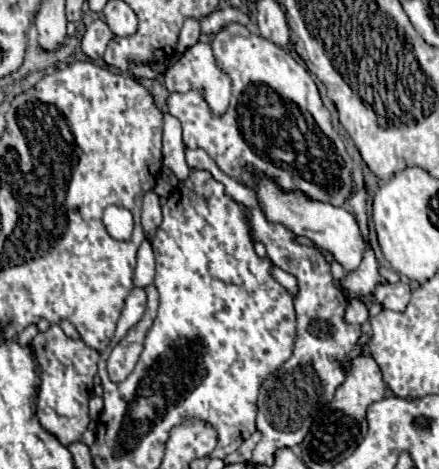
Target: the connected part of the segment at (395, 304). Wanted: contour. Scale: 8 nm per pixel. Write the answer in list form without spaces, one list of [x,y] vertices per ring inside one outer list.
[[[380,282],[374,290],[374,298],[376,302],[380,302],[384,308],[388,310],[396,310],[396,312],[402,312],[406,306],[408,306],[408,300],[410,300],[410,286],[406,282],[396,282],[396,284],[390,284],[390,282]]]

